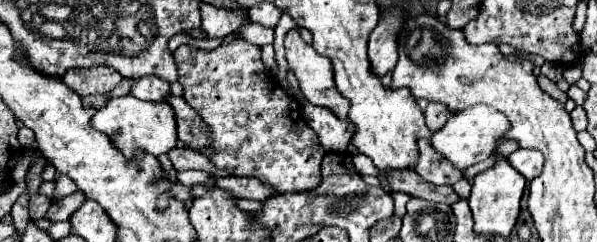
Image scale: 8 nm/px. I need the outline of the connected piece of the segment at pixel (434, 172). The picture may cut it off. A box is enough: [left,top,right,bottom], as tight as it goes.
[415,141,463,185]

